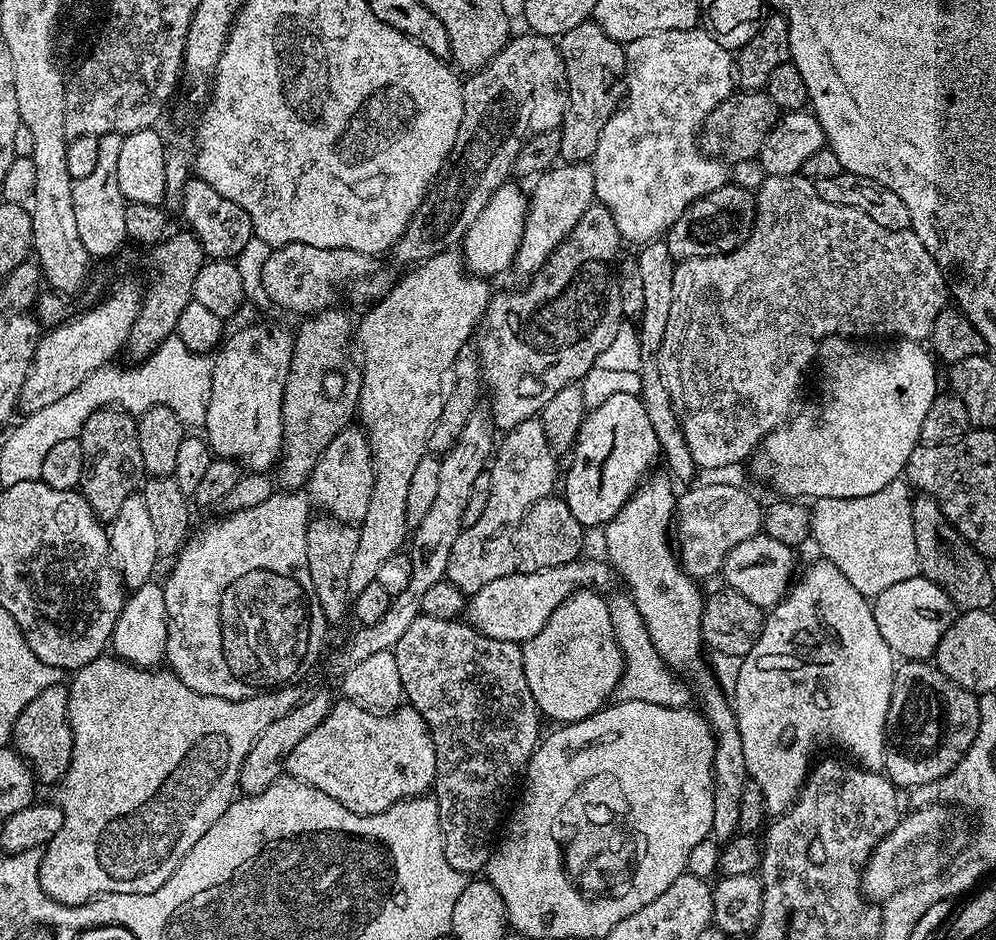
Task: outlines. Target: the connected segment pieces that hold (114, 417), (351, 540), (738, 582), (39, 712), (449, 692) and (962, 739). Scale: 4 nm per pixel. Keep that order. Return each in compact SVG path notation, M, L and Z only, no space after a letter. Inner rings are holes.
M119 407L99 408L90 414L90 418L86 418L86 426L82 426L80 431L78 439L84 455L84 475L80 478L78 488L101 521L112 521L122 502L133 496L141 483L144 463L142 450L138 450L136 421L135 415Z
M320 514L309 519L308 533L306 534L306 562L310 566L310 582L314 582L314 594L318 598L318 606L322 606L322 614L328 620L329 625L336 623L350 612L350 562L354 562L354 553L358 551L358 538L360 529L355 524L347 524L327 514Z
M757 534L746 538L746 542L738 542L730 554L726 554L722 577L729 589L754 602L759 608L771 610L788 595L790 585L797 575L797 553L790 546L782 542L774 542L774 538L763 534ZM793 575L793 576L792 576ZM789 583L789 584L788 584Z
M61 682L54 686L46 686L22 714L18 714L18 722L14 722L11 747L19 752L23 760L28 761L35 779L41 785L57 785L66 774L72 757L72 731L68 721L68 684Z
M421 614L410 622L406 634L398 638L394 651L407 703L418 710L434 742L434 799L440 815L446 862L465 874L483 873L494 848L492 831L500 815L501 820L505 815L508 791L515 784L517 787L518 777L527 769L532 751L542 736L542 717L526 682L523 647L514 640L490 638L459 619L439 620Z
M904 660L892 673L892 693L884 727L883 773L897 789L915 790L924 785L935 785L970 750L980 729L980 702L977 693L967 692L946 674L942 674L935 663L928 660Z

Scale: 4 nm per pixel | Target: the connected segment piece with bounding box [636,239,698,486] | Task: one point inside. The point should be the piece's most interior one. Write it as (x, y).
(656, 267)

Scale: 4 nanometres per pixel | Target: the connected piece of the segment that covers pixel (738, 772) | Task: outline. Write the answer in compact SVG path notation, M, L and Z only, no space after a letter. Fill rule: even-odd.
M652 474L641 483L636 489L634 495L628 499L626 506L618 510L618 514L610 523L603 525L604 548L608 551L606 555L607 563L610 565L613 573L617 577L624 579L627 591L632 597L634 606L644 623L644 629L648 632L650 642L654 646L657 654L664 659L664 663L672 669L673 673L680 678L689 678L693 676L696 679L696 694L694 696L700 699L698 705L705 722L710 726L712 736L716 740L716 749L714 750L714 762L712 763L712 793L714 794L714 822L712 823L711 839L717 842L727 842L737 835L740 823L738 814L742 806L744 789L749 783L748 767L746 766L746 756L742 754L742 734L738 730L736 713L733 705L724 697L722 689L716 685L716 680L710 673L704 669L704 652L706 645L704 635L702 634L702 610L704 609L705 593L700 593L700 588L695 579L689 576L683 568L680 567L680 561L673 545L670 543L670 529L674 524L676 514L677 493L672 493L674 484L667 475L656 476Z

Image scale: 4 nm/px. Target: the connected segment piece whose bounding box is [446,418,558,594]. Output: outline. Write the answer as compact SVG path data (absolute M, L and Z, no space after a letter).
M533 418L522 422L518 426L507 429L503 433L504 441L499 441L494 452L494 459L490 464L490 476L492 481L488 484L488 492L484 496L484 509L474 522L474 526L460 529L458 538L450 550L448 558L447 580L454 586L458 586L461 592L471 594L482 590L482 586L487 586L490 582L495 582L498 578L506 578L510 573L517 571L518 557L516 555L516 527L520 525L520 520L530 510L534 502L542 498L553 495L555 486L558 484L558 472L556 476L557 457L550 450L546 442L546 434L542 430L539 419Z

